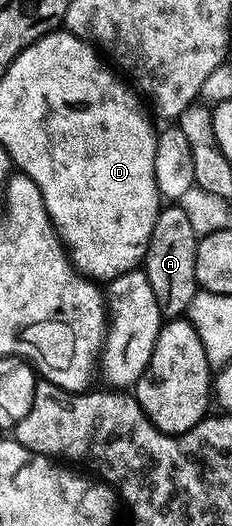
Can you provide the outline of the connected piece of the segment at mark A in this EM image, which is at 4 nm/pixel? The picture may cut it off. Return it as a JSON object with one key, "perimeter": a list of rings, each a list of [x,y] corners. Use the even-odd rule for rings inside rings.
{"perimeter":[[[170,204],[166,207],[159,211],[152,234],[149,235],[148,250],[142,263],[142,270],[152,285],[152,292],[162,317],[167,320],[183,317],[198,291],[195,256],[199,237],[178,204]]]}

